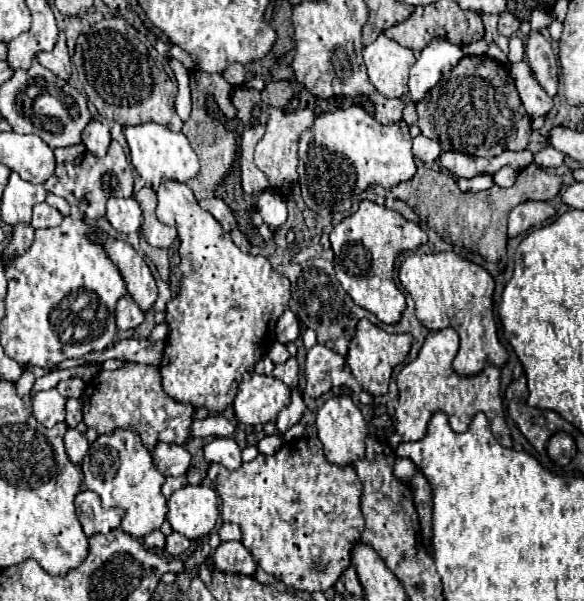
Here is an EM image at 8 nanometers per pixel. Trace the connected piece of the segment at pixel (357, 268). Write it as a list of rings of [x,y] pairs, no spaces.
[[[363,200],[359,210],[339,222],[331,232],[331,248],[335,252],[335,276],[353,302],[379,318],[383,324],[397,324],[405,310],[405,296],[393,282],[395,260],[403,250],[417,250],[427,244],[427,234],[401,214]]]

